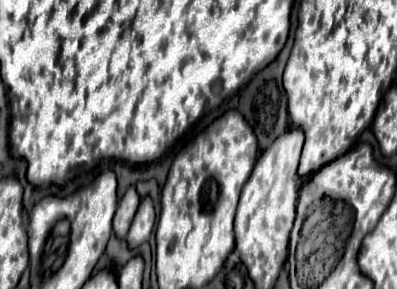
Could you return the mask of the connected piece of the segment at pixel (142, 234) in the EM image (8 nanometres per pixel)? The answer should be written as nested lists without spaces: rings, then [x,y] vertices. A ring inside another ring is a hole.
[[[149,195],[141,197],[141,203],[139,203],[139,209],[133,217],[133,223],[131,223],[131,229],[127,233],[127,243],[131,249],[135,249],[137,245],[141,245],[143,241],[149,239],[151,231],[153,231],[153,225],[155,225],[155,209],[153,209],[153,201]]]

